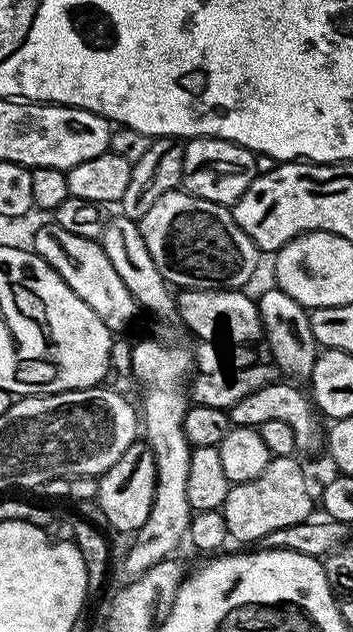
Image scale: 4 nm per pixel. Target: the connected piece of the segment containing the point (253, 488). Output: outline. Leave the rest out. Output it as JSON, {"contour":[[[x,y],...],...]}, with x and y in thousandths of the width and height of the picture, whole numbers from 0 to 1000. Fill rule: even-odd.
{"contour":[[[833,720],[782,722],[705,763],[657,766],[629,801],[637,832],[649,832],[657,856],[700,864],[708,854],[742,858],[773,839],[807,839],[807,832],[873,828],[881,816],[881,772],[870,753]]]}

